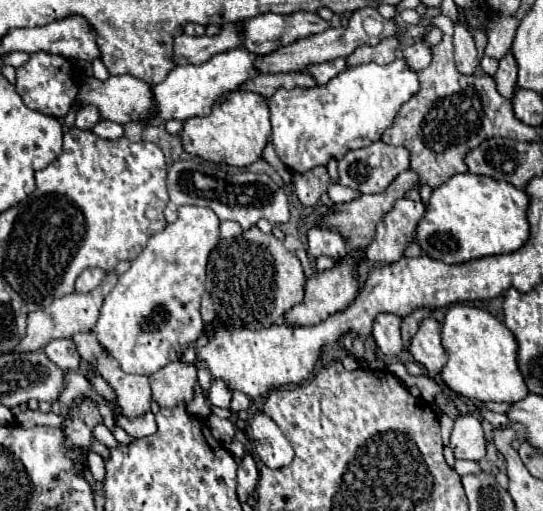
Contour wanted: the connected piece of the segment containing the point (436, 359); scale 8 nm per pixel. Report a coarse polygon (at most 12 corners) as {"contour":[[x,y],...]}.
{"contour":[[425,318],[411,338],[409,354],[429,374],[447,362],[441,324]]}

